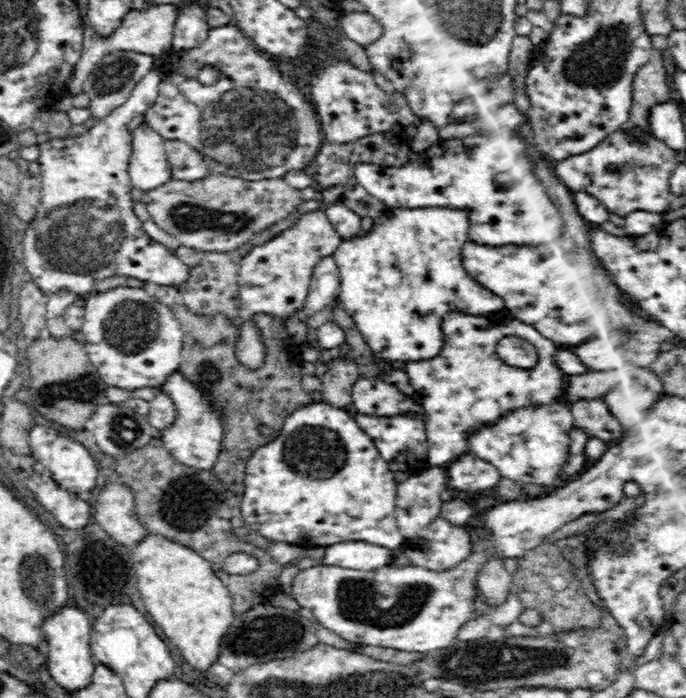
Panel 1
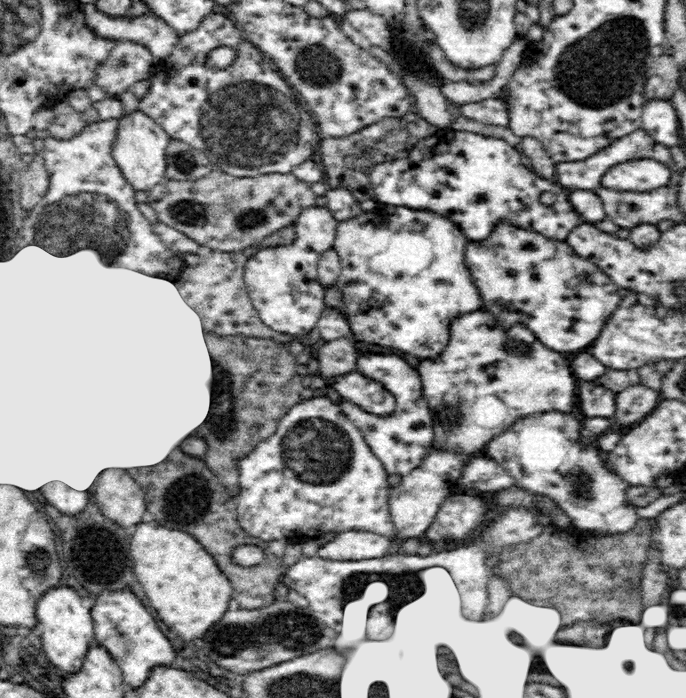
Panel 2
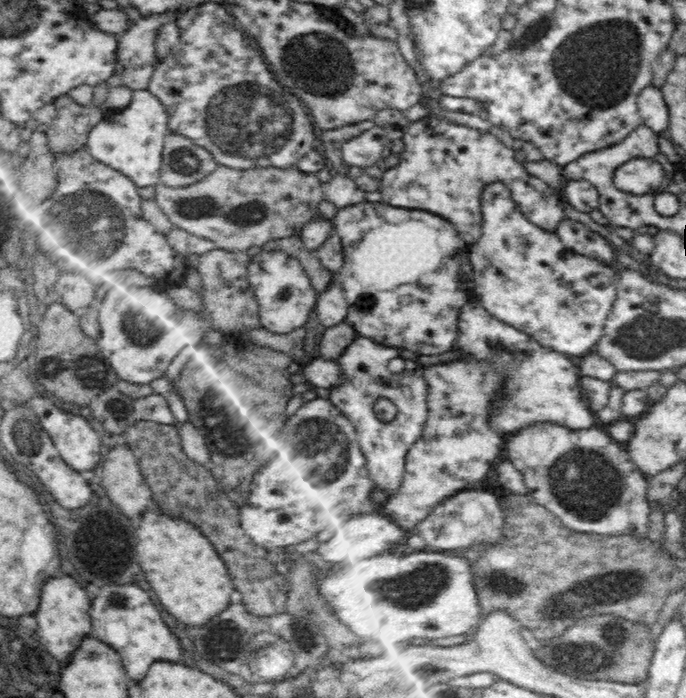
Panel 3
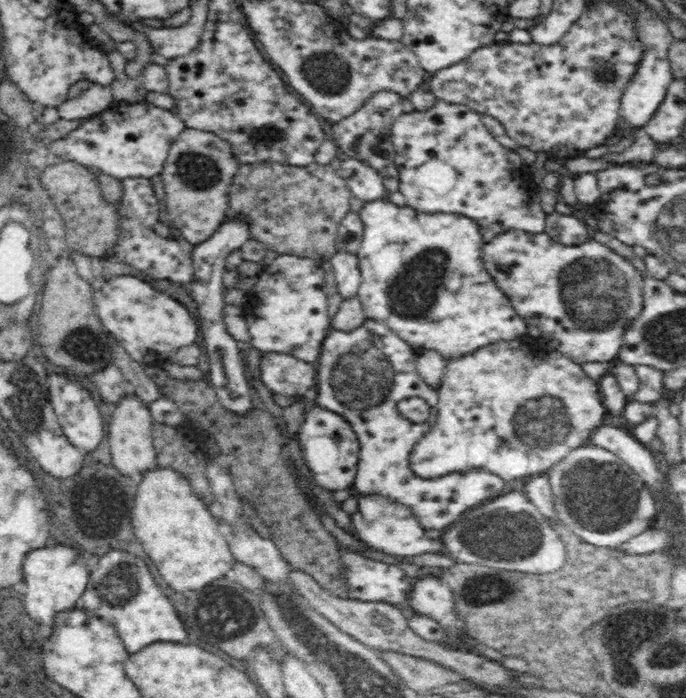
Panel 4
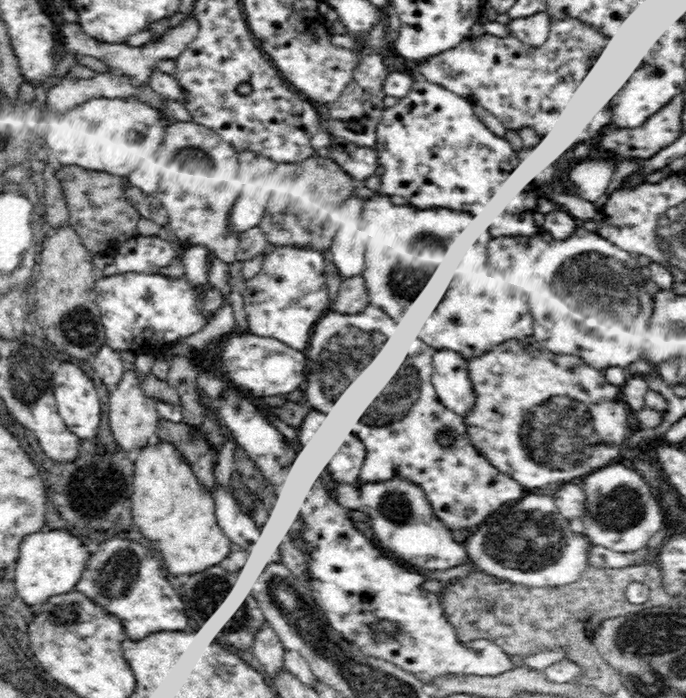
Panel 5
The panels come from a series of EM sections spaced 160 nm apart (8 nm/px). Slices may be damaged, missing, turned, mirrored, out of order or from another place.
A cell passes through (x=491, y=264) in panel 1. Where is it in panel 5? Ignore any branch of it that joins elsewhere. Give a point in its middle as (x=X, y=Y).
(x=581, y=296)

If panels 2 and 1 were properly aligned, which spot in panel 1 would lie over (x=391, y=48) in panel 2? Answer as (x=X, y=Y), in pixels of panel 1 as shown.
(x=393, y=53)

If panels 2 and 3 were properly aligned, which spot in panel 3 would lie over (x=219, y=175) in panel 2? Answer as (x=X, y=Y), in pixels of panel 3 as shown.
(x=216, y=171)

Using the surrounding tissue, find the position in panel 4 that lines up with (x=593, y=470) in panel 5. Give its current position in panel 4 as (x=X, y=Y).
(x=579, y=461)

